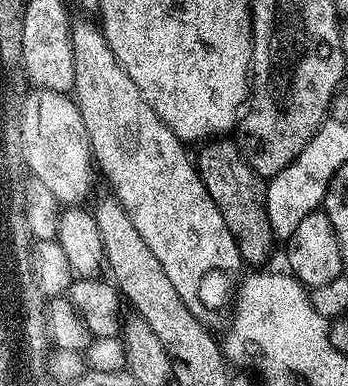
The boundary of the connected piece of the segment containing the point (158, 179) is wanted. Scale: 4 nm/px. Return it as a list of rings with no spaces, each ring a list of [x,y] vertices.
[[[78,27],[72,33],[72,40],[75,50],[73,99],[81,110],[81,118],[85,122],[85,128],[91,139],[91,148],[95,153],[95,160],[100,171],[102,173],[104,171],[109,176],[110,182],[115,186],[113,188],[115,195],[127,207],[127,213],[133,218],[133,226],[137,226],[137,234],[141,234],[141,238],[145,238],[145,246],[149,246],[149,250],[153,250],[153,254],[157,257],[157,262],[161,262],[165,275],[169,277],[169,282],[173,282],[177,294],[181,294],[181,302],[185,302],[185,306],[189,306],[189,310],[193,310],[195,317],[204,322],[212,322],[211,320],[217,319],[222,312],[230,313],[233,308],[233,301],[240,291],[241,281],[245,276],[245,272],[242,272],[245,265],[229,226],[225,226],[225,218],[221,218],[221,210],[217,210],[217,202],[213,202],[213,198],[209,198],[209,190],[205,190],[205,182],[201,182],[199,170],[192,153],[191,156],[187,153],[188,145],[180,140],[177,134],[173,134],[173,130],[169,130],[169,126],[165,126],[165,122],[153,110],[153,106],[149,106],[145,94],[141,94],[141,90],[137,90],[137,82],[133,82],[133,78],[129,78],[129,74],[123,69],[121,62],[107,44],[107,37],[103,35],[98,27],[81,29]]]

